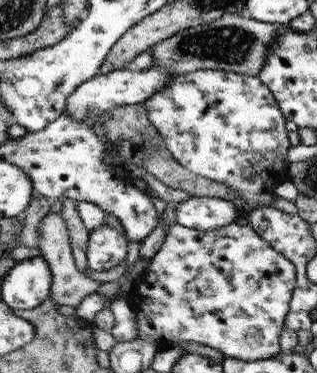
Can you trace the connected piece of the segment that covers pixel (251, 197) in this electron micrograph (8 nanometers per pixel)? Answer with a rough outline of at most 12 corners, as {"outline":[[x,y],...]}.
{"outline":[[258,76],[173,77],[143,105],[174,159],[250,210],[291,128]]}

